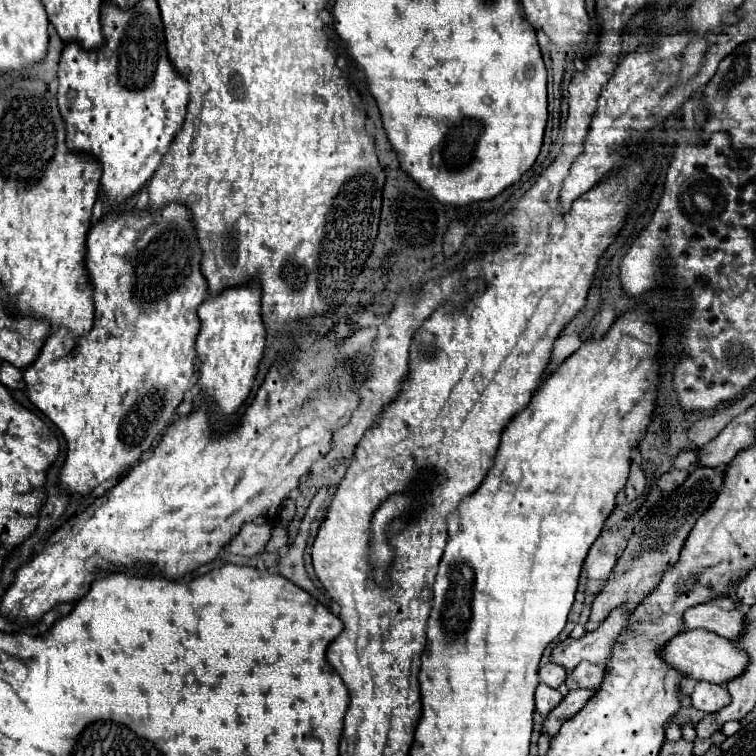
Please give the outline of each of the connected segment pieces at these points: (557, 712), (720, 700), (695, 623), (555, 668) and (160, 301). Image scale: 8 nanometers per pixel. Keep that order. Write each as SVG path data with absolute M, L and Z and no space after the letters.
M573 689L573 691L569 691L569 695L565 695L563 701L545 717L543 733L549 733L553 737L559 731L559 727L565 721L569 721L573 715L577 715L595 693L597 693L597 689Z
M699 681L695 685L691 701L693 701L695 709L701 709L705 713L715 713L715 711L723 709L725 705L729 705L731 697L729 697L729 691L723 685Z
M713 597L683 613L685 629L703 627L725 639L737 639L737 633L741 633L741 621L745 621L745 615L729 597Z
M547 661L545 665L539 667L539 679L549 687L559 687L565 681L565 677L567 677L565 667L561 667L553 661Z
M167 205L159 211L143 211L143 213L111 213L107 217L103 217L101 221L97 221L97 225L89 231L87 235L87 257L85 257L85 267L87 267L87 277L89 283L93 283L93 303L95 303L95 321L91 331L73 341L73 337L61 337L61 333L51 333L37 357L37 361L33 365L27 367L27 371L23 373L25 385L27 385L27 397L29 401L43 413L47 415L57 429L63 433L65 441L67 441L67 457L65 463L61 467L59 473L59 491L65 495L93 495L99 485L107 483L107 481L119 481L129 467L133 467L143 451L153 447L155 437L159 437L171 423L173 413L177 409L177 405L185 399L185 393L191 391L197 383L197 357L195 357L195 339L199 333L199 317L197 317L197 307L207 299L207 281L201 275L199 269L199 259L201 257L201 249L199 243L195 239L195 233L191 229L191 221L189 221L189 211L183 205Z

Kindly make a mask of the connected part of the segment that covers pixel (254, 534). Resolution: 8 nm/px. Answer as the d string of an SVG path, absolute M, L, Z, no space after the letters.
M245 523L241 527L241 531L233 537L229 549L231 553L239 553L239 555L255 555L261 553L267 545L267 541L271 539L271 525L257 525L257 523Z

